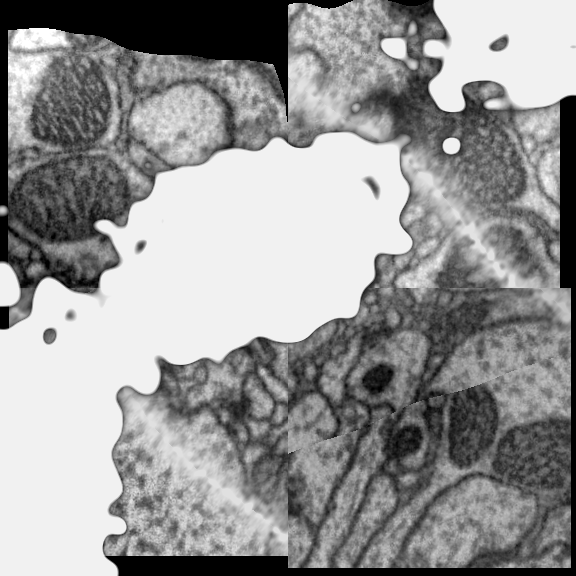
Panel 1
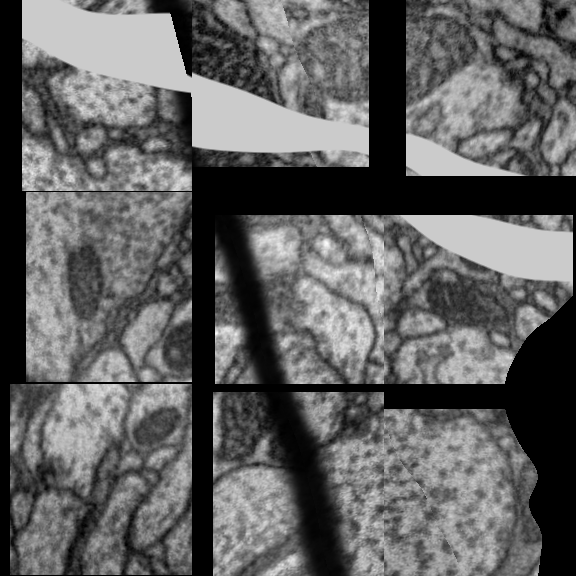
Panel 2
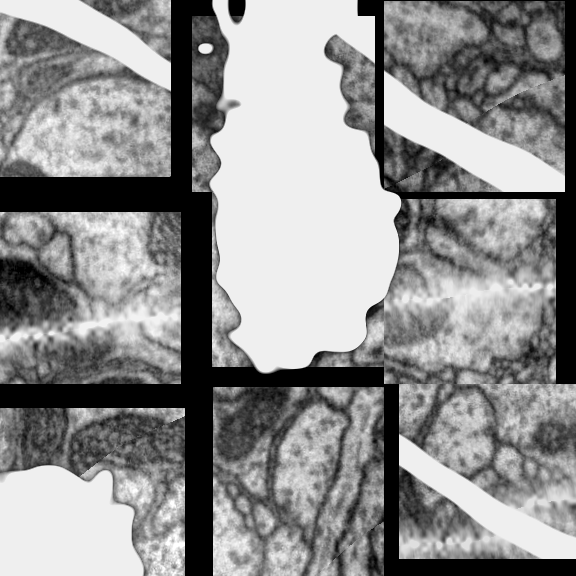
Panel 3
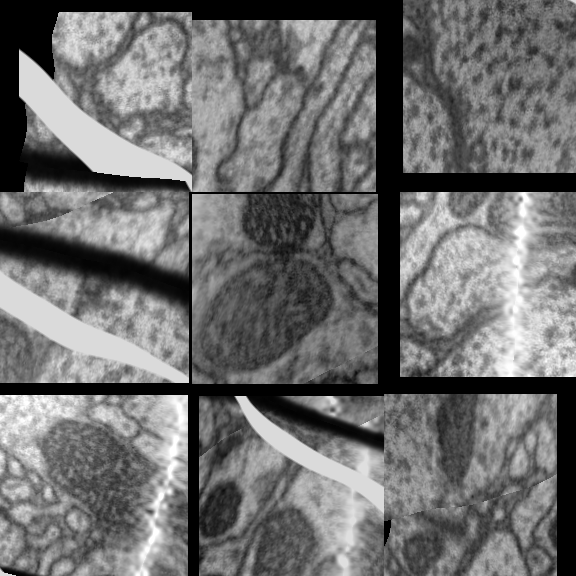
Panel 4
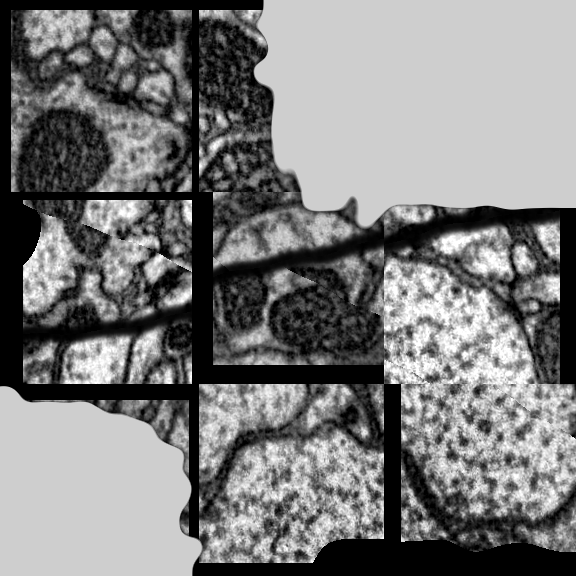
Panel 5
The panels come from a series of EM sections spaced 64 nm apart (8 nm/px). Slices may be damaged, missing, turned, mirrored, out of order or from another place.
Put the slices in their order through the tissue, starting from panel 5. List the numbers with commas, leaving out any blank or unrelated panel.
5, 3, 1, 4, 2

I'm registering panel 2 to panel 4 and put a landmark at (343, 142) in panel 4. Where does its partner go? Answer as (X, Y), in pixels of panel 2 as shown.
(114, 558)

